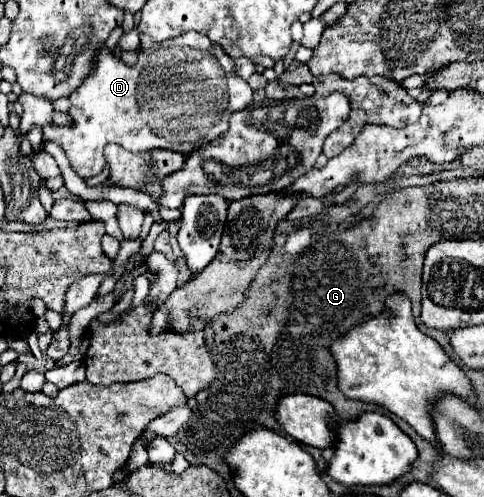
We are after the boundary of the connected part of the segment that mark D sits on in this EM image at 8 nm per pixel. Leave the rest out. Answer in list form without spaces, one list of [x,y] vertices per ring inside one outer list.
[[[182,34],[180,38],[170,40],[170,44],[156,48],[156,52],[140,52],[138,64],[132,68],[118,60],[116,54],[112,54],[108,48],[100,48],[94,60],[94,72],[88,76],[88,82],[84,82],[84,86],[80,86],[70,96],[70,102],[70,114],[72,118],[76,118],[76,126],[68,128],[48,124],[44,126],[44,138],[58,142],[64,148],[76,174],[88,180],[102,172],[104,146],[110,142],[120,144],[130,152],[170,148],[182,154],[190,154],[192,150],[196,150],[196,146],[204,146],[204,142],[210,142],[212,138],[226,134],[230,114],[244,110],[252,102],[252,88],[246,80],[238,78],[234,70],[228,76],[216,56],[210,56],[206,50],[196,50],[196,46],[192,46],[190,50],[190,38],[188,34]]]

